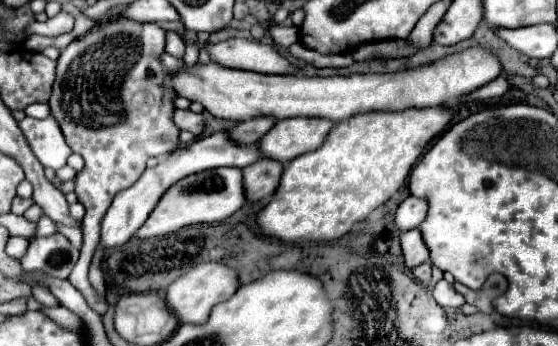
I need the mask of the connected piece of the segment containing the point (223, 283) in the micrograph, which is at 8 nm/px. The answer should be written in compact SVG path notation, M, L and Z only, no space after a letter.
M207 262L201 266L195 266L193 270L189 270L187 274L183 274L181 278L177 278L177 282L173 282L167 288L167 306L171 312L175 312L175 316L179 318L181 324L205 324L209 320L209 312L215 304L229 300L235 290L239 288L237 284L237 272L225 264L219 262Z

